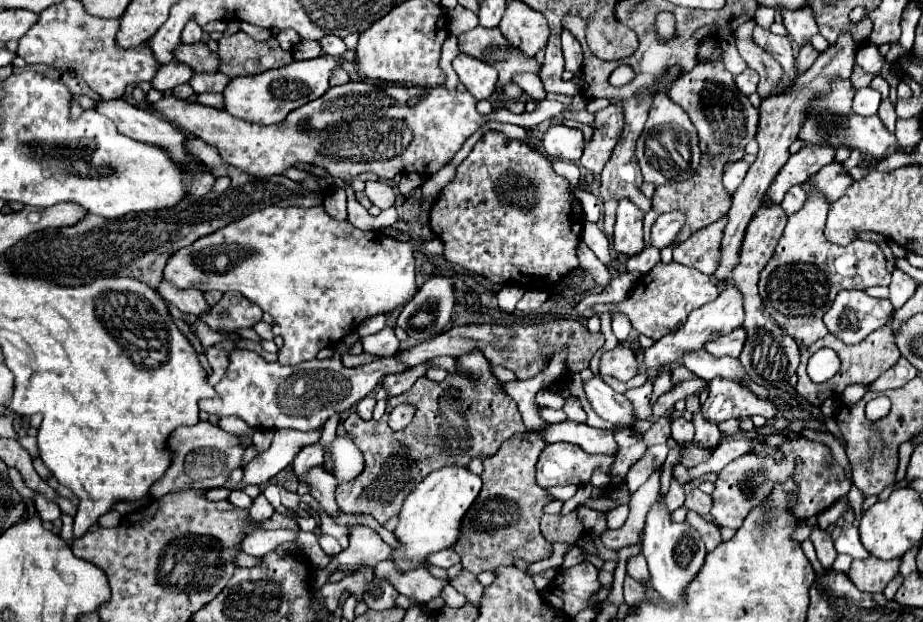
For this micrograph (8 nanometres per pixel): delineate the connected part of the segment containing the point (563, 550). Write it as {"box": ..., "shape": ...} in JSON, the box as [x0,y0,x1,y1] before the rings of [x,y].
{"box":[528,543,570,576],"shape":[[[554,543],[553,551],[549,558],[531,563],[528,566],[528,572],[530,576],[534,576],[541,571],[545,571],[550,568],[560,567],[563,563],[564,555],[568,552],[570,545],[567,543]]]}

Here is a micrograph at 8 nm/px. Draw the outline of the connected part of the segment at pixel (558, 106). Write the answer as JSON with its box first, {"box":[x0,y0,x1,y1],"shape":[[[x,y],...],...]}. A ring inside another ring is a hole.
{"box":[153,81,565,181],"shape":[[[349,81],[349,83],[345,83],[345,85],[339,85],[339,87],[331,87],[323,97],[319,97],[319,99],[315,99],[315,101],[311,101],[311,103],[307,103],[307,105],[303,105],[303,107],[299,107],[299,109],[295,109],[295,111],[291,111],[291,115],[287,115],[287,119],[285,121],[281,121],[281,123],[275,123],[275,125],[251,125],[251,123],[247,123],[247,121],[239,121],[237,117],[231,117],[227,111],[217,111],[217,109],[213,109],[213,107],[205,107],[205,105],[201,105],[201,103],[187,103],[187,101],[183,101],[183,99],[175,99],[175,97],[163,97],[161,101],[157,101],[157,103],[153,103],[153,109],[157,111],[157,113],[161,113],[167,121],[171,121],[173,125],[179,125],[179,129],[183,129],[183,131],[187,131],[187,133],[191,133],[191,135],[195,135],[195,137],[199,137],[199,139],[203,139],[203,141],[207,141],[207,143],[211,143],[211,145],[215,145],[217,149],[219,149],[219,155],[221,155],[221,159],[225,161],[225,163],[229,163],[229,165],[233,165],[233,167],[239,167],[239,169],[243,169],[243,171],[247,171],[247,173],[251,173],[251,175],[257,175],[257,177],[269,177],[269,175],[281,175],[281,173],[285,173],[285,169],[289,169],[289,167],[293,167],[295,163],[305,163],[305,165],[317,165],[317,167],[323,167],[323,169],[327,169],[329,171],[329,175],[333,175],[333,177],[339,177],[339,179],[343,179],[343,181],[349,181],[351,177],[355,177],[355,175],[359,175],[359,173],[365,173],[365,171],[373,171],[373,173],[377,173],[381,179],[393,179],[397,173],[399,175],[403,175],[403,173],[419,173],[419,175],[433,175],[433,173],[437,173],[461,147],[463,147],[463,143],[485,123],[485,121],[501,121],[501,123],[513,123],[513,125],[519,125],[519,127],[525,127],[525,129],[531,129],[531,127],[535,127],[535,125],[539,125],[539,123],[543,123],[543,121],[547,121],[547,119],[551,119],[551,117],[559,117],[561,115],[561,111],[565,109],[565,105],[563,103],[559,103],[559,101],[549,101],[549,99],[543,99],[543,101],[537,101],[537,107],[531,111],[531,113],[521,113],[521,115],[515,115],[515,113],[511,113],[511,111],[507,111],[507,109],[499,109],[499,111],[493,111],[493,113],[489,113],[489,115],[479,115],[477,113],[477,109],[475,109],[475,105],[477,105],[477,99],[475,97],[471,97],[471,93],[467,93],[467,91],[449,91],[449,89],[445,89],[445,87],[377,87],[377,85],[371,85],[371,83],[363,83],[363,81],[359,81],[359,83],[353,83],[353,81]]]}

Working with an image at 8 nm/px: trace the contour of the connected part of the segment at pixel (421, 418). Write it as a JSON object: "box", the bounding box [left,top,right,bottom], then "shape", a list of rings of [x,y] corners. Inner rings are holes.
{"box":[335,351,526,525],"shape":[[[475,351],[459,357],[457,361],[459,365],[463,365],[463,371],[471,371],[479,377],[477,385],[461,375],[447,375],[447,379],[441,383],[419,377],[409,391],[387,399],[387,413],[391,413],[393,407],[399,403],[413,403],[417,407],[411,425],[403,431],[389,429],[387,413],[381,421],[361,421],[355,411],[347,415],[343,427],[363,451],[365,471],[355,481],[337,487],[335,501],[339,505],[339,511],[369,513],[381,525],[385,525],[399,513],[405,497],[413,491],[413,487],[431,471],[441,469],[443,465],[467,467],[473,457],[485,459],[489,455],[495,455],[503,441],[526,431],[517,403],[501,389],[499,381],[491,377],[491,367],[485,357]],[[503,423],[507,423],[506,429],[501,429]]]}

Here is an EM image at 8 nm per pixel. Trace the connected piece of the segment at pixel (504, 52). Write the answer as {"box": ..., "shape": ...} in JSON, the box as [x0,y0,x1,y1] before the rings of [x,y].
{"box":[459,25,541,93],"shape":[[[477,25],[475,29],[461,33],[459,51],[497,69],[497,73],[499,73],[497,93],[501,93],[501,87],[505,83],[511,83],[511,77],[515,73],[521,73],[521,71],[539,73],[539,69],[541,69],[535,59],[529,59],[523,53],[519,53],[519,49],[511,47],[497,27],[485,29],[485,27]]]}

